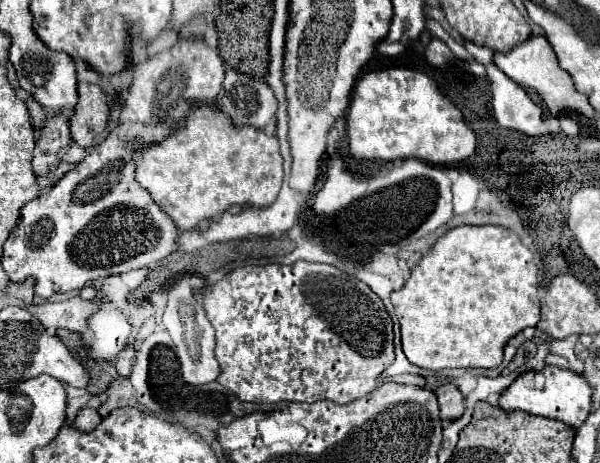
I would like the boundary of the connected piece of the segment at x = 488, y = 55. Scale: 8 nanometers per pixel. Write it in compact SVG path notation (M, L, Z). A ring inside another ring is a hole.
M462 41L462 47L466 47L466 51L468 51L478 63L482 63L482 65L492 63L492 51L490 51L488 47L478 47L478 45L470 43L470 41Z

